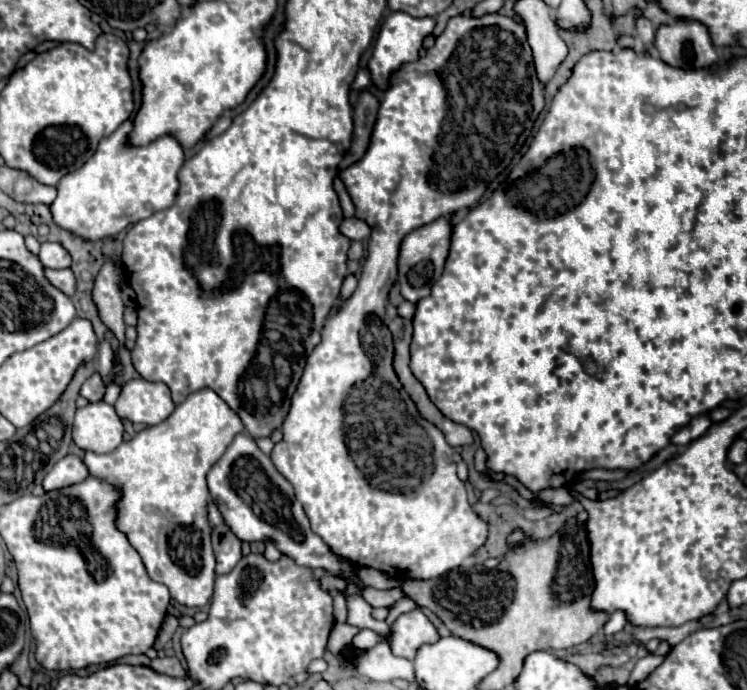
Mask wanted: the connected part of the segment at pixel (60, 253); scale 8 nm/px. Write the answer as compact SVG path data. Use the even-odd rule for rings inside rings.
M42 242L38 258L46 268L68 268L72 262L70 254L56 242Z

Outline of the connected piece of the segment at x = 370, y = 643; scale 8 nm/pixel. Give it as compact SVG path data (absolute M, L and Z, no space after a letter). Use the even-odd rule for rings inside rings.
M360 630L354 638L352 638L352 648L354 650L368 650L368 648L374 648L378 642L382 642L384 638L372 630Z

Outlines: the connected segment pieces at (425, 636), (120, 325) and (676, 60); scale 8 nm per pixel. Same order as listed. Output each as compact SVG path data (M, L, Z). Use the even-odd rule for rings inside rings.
M414 608L412 612L406 612L396 618L396 622L390 626L390 634L386 640L394 654L416 656L418 648L424 642L432 644L438 638L440 636L432 626L432 622L424 616L420 608Z
M106 262L102 266L102 270L98 272L98 276L96 276L94 290L92 290L92 300L94 300L96 308L98 308L100 320L118 338L120 346L125 348L126 324L122 320L124 302L122 302L122 296L120 296L118 280L120 280L118 268L112 262Z
M686 20L656 30L656 52L668 66L680 70L712 68L720 62L706 26Z

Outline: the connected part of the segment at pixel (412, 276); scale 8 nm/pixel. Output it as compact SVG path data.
M438 218L426 226L420 226L402 240L398 254L398 284L400 284L400 294L408 302L414 304L430 294L432 284L442 274L448 248L450 248L450 218Z

